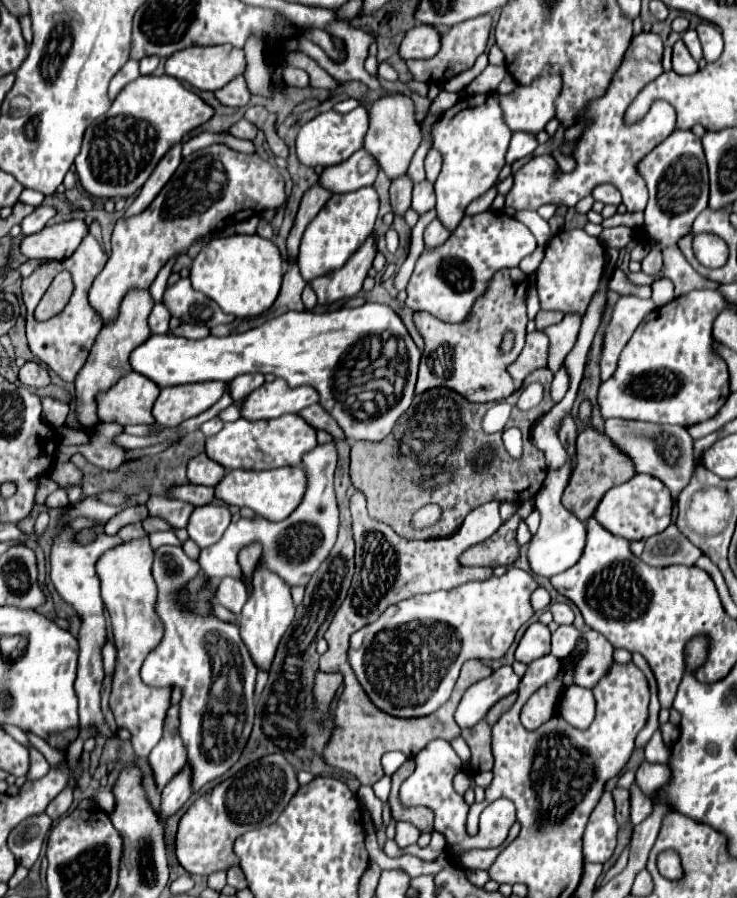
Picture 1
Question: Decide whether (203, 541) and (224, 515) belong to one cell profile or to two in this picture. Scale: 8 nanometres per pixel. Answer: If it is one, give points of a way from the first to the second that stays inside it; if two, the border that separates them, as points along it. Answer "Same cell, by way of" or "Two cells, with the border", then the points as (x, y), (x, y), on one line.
Same cell, by way of (222, 526)

